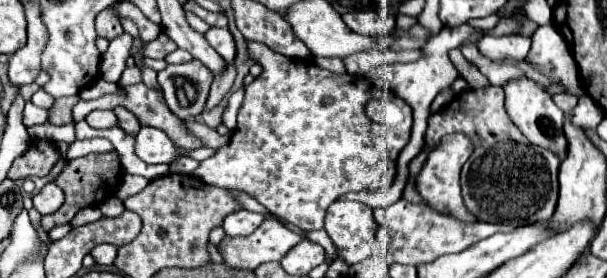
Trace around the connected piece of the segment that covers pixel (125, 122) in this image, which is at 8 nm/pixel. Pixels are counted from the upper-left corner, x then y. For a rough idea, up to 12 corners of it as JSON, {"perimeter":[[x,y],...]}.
{"perimeter":[[116,107],[116,127],[136,137],[140,131],[136,117],[124,107]]}

